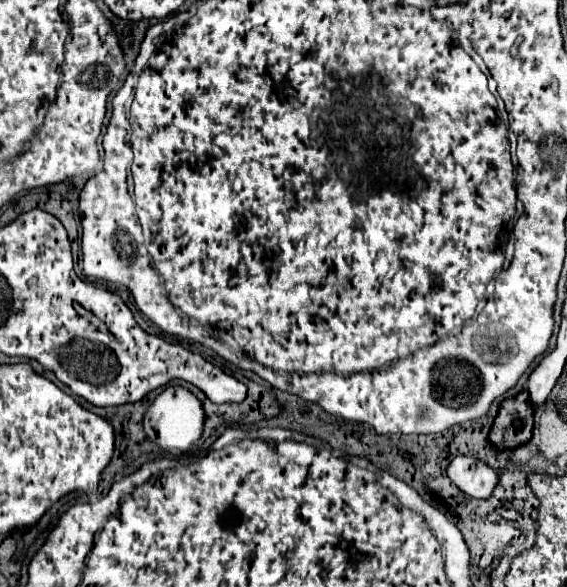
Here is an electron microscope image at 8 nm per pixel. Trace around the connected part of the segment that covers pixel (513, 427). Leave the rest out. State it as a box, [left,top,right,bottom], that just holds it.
[489,389,535,449]

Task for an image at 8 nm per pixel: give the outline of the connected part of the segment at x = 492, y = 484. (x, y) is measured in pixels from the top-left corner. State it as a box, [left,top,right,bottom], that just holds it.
[447,455,499,499]

